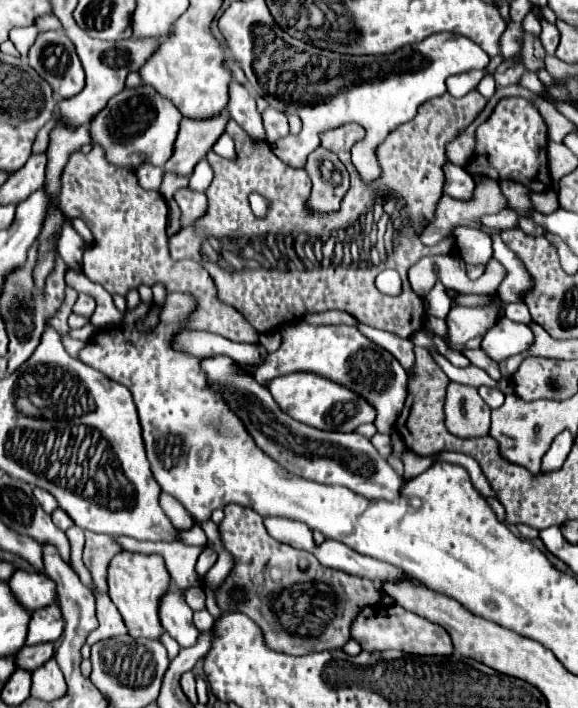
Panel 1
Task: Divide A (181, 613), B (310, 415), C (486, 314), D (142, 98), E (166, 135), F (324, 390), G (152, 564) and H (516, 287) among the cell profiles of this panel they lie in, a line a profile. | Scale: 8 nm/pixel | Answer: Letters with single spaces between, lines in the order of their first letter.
A
B F
C
D E
G
H

